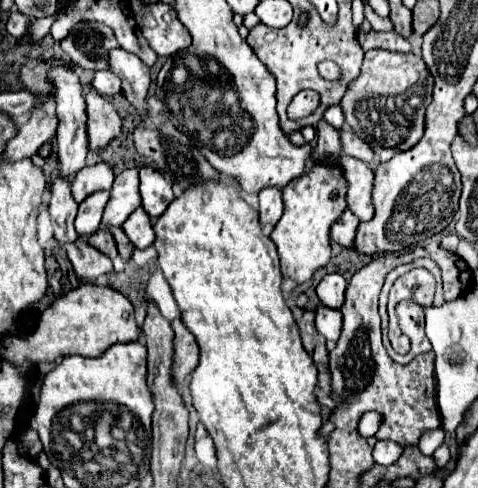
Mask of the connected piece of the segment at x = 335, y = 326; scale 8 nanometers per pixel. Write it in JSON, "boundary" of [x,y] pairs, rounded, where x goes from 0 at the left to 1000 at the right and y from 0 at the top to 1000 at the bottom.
{"boundary":[[[661,627],[661,676],[682,693],[682,697],[707,697],[711,676],[715,676],[715,643],[711,635],[682,631],[682,627]]]}

